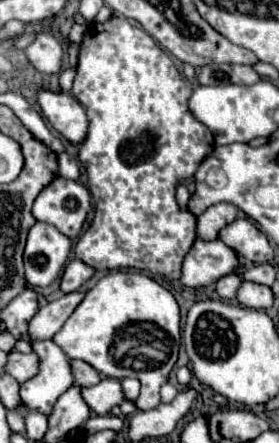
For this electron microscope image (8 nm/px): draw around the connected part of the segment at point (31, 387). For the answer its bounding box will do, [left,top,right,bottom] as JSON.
[19,341,73,417]

